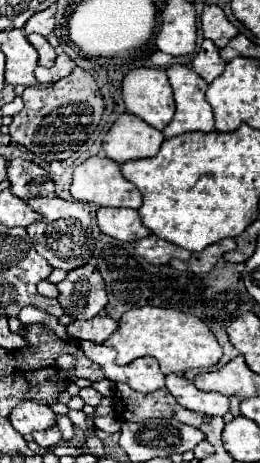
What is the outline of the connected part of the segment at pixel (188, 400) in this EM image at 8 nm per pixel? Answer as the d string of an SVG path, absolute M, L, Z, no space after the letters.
M168 374L166 388L172 392L172 396L178 400L180 406L192 412L210 414L210 416L224 416L228 412L228 406L230 406L228 396L218 392L196 390L194 384L180 374Z

